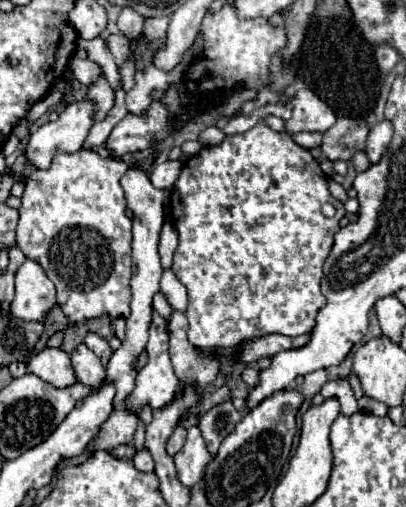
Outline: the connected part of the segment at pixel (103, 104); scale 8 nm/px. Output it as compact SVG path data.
M101 76L93 86L89 86L85 94L97 104L97 120L103 120L113 106L113 88L105 80L105 76Z

